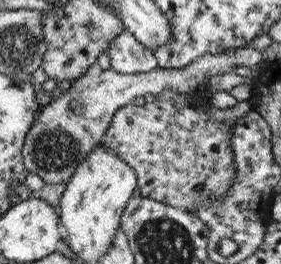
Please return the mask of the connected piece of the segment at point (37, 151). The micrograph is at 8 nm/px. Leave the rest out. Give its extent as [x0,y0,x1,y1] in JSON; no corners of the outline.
[21,45,264,183]

